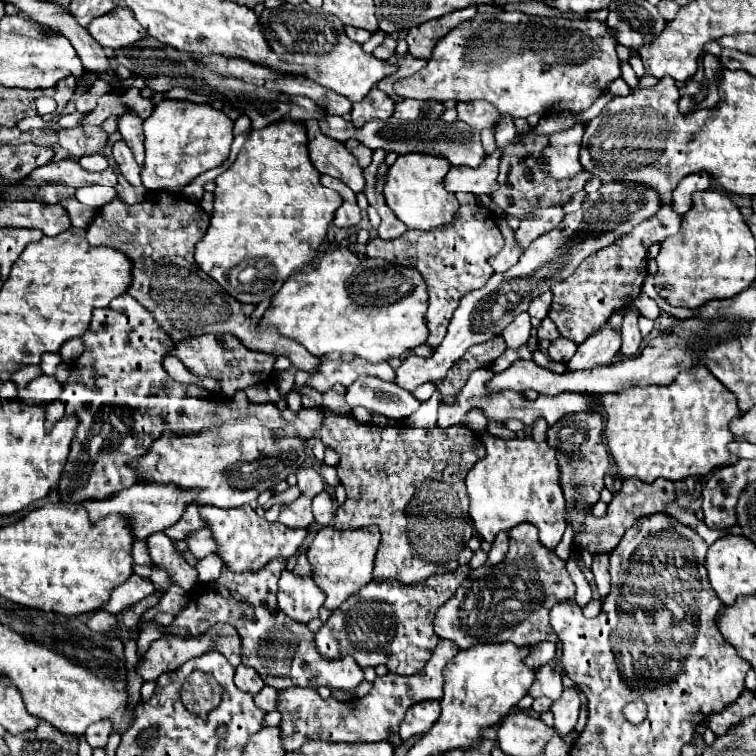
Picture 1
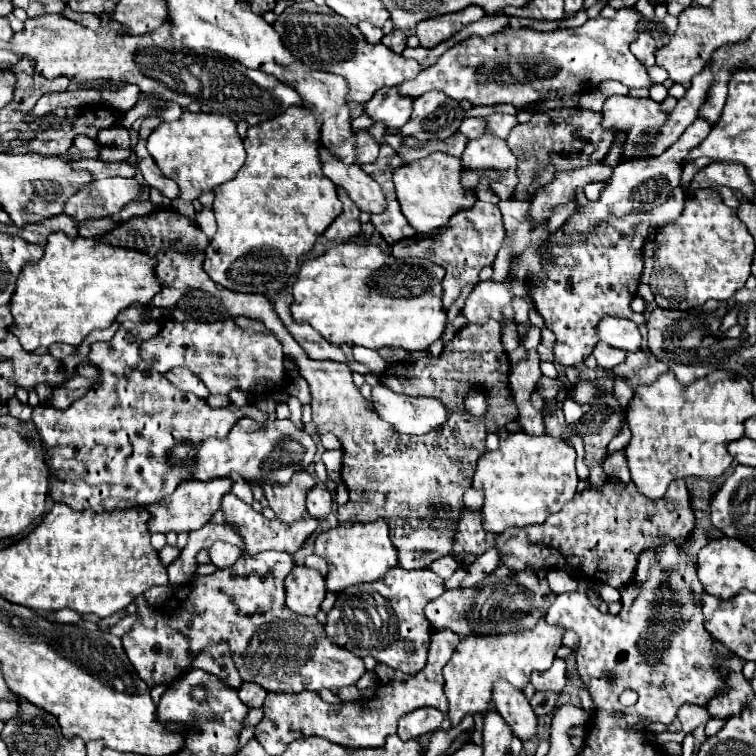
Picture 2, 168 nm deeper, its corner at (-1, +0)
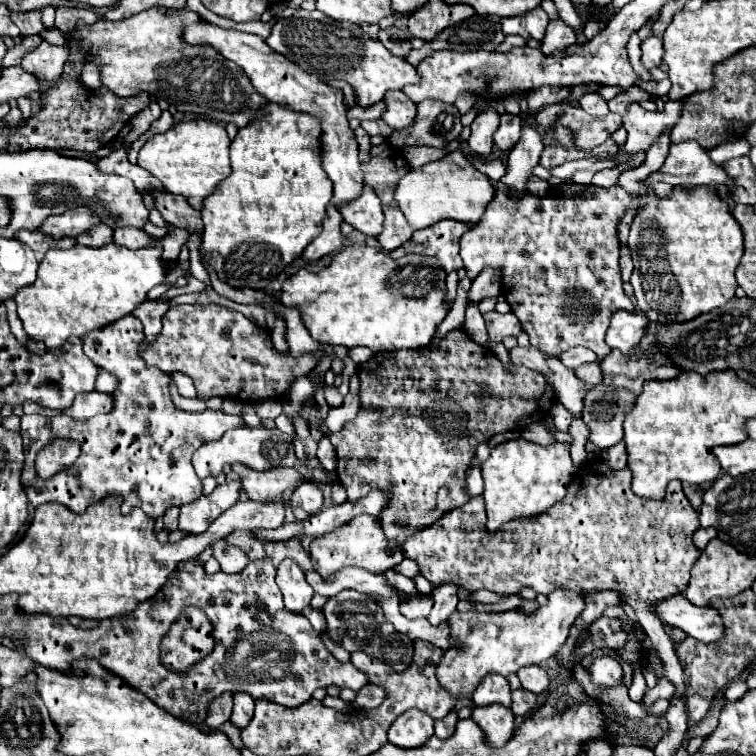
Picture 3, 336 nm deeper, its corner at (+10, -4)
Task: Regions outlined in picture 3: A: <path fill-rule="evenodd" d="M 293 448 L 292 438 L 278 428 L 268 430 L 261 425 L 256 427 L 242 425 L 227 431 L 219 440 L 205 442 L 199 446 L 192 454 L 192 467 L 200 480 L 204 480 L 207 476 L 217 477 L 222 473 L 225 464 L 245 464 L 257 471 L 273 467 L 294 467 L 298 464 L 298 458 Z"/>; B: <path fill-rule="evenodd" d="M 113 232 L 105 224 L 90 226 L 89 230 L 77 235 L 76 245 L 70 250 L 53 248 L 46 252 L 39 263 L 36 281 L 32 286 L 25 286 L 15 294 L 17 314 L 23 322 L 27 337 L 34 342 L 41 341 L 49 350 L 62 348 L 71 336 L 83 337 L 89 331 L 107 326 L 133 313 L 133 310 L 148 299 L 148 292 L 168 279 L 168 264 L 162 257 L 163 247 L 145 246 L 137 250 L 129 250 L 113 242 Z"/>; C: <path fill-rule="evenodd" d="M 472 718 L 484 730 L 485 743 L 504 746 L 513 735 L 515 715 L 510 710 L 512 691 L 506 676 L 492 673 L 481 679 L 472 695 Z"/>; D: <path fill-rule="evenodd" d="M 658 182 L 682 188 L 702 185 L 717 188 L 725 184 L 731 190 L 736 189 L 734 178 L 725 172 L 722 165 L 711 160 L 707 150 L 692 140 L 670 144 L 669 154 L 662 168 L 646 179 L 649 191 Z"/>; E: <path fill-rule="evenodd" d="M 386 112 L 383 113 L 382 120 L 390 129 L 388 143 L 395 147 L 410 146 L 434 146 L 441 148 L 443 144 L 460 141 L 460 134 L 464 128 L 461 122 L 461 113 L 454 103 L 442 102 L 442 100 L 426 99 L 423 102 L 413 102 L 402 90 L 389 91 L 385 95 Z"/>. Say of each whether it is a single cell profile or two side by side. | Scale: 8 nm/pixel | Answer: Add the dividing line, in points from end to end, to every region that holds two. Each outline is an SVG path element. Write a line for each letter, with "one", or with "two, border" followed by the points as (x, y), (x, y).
A: one
B: two, border (112, 241), (98, 247), (76, 244)
C: two, border (473, 706), (501, 703), (509, 707)
D: one
E: two, border (417, 103), (416, 116), (412, 123), (406, 128), (394, 130)

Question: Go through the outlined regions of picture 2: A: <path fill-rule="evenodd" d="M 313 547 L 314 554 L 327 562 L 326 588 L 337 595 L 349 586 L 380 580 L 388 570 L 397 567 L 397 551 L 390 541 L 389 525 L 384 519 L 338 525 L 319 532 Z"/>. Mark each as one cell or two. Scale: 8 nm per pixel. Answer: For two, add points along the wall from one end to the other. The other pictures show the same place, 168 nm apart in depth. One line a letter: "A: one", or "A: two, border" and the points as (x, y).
A: one

